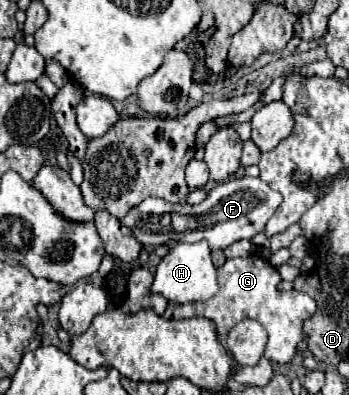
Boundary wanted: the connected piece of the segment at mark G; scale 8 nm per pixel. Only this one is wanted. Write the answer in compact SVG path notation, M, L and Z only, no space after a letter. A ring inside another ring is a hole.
M251 254L247 258L233 258L227 260L219 268L219 292L209 298L207 302L187 302L173 306L173 318L209 318L215 322L215 332L223 342L229 330L245 318L253 318L267 328L269 342L267 342L267 360L287 364L295 356L299 344L307 338L303 332L303 322L309 320L317 312L317 302L299 290L279 292L277 286L281 276L277 268L273 268L263 256Z

